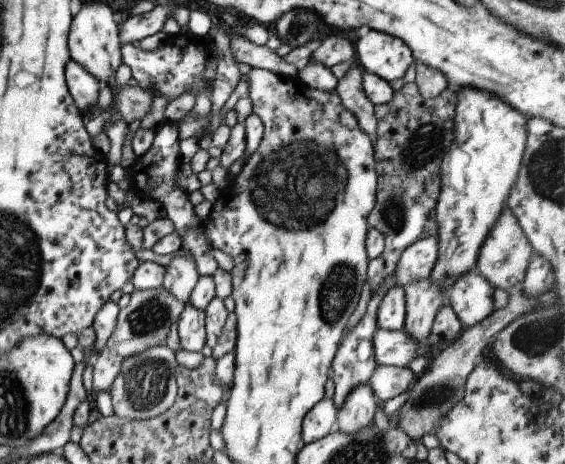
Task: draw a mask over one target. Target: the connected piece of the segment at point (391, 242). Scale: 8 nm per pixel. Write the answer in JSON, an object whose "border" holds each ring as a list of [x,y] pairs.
{"border":[[[407,82],[393,92],[393,99],[387,105],[374,105],[377,118],[377,141],[374,143],[377,189],[376,202],[369,214],[368,224],[383,235],[385,249],[379,257],[368,261],[366,279],[371,295],[379,289],[389,289],[385,285],[389,285],[389,278],[397,267],[397,261],[407,247],[421,239],[437,236],[435,208],[441,191],[439,169],[445,153],[455,139],[453,119],[456,102],[454,88],[448,87],[438,98],[425,99],[415,82]]]}

